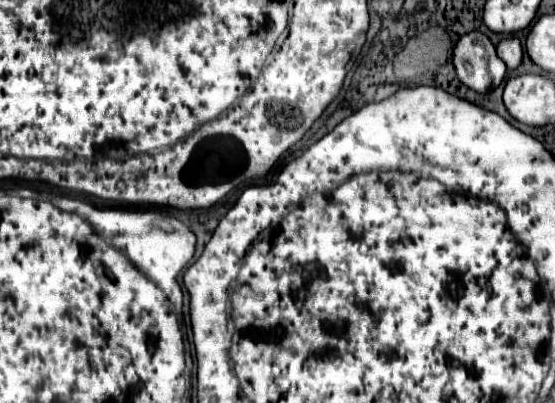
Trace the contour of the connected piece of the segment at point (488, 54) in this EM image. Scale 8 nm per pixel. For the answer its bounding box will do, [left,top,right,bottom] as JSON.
[454,32,506,94]

